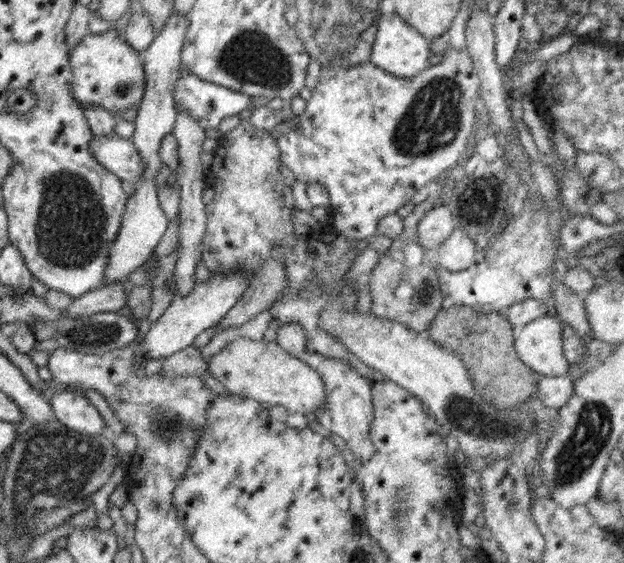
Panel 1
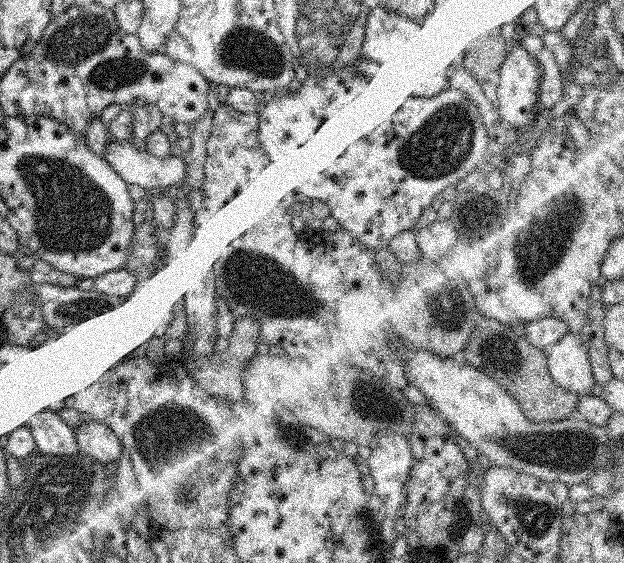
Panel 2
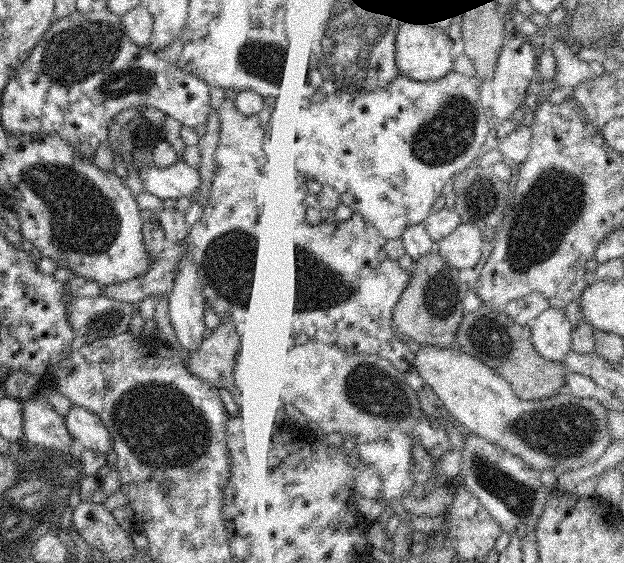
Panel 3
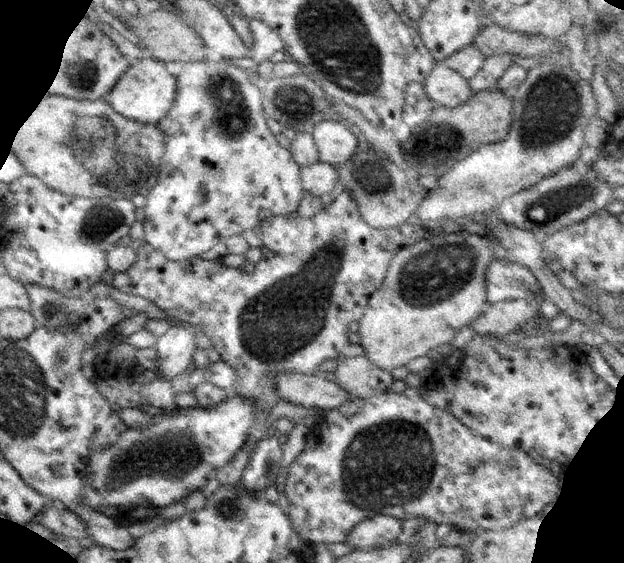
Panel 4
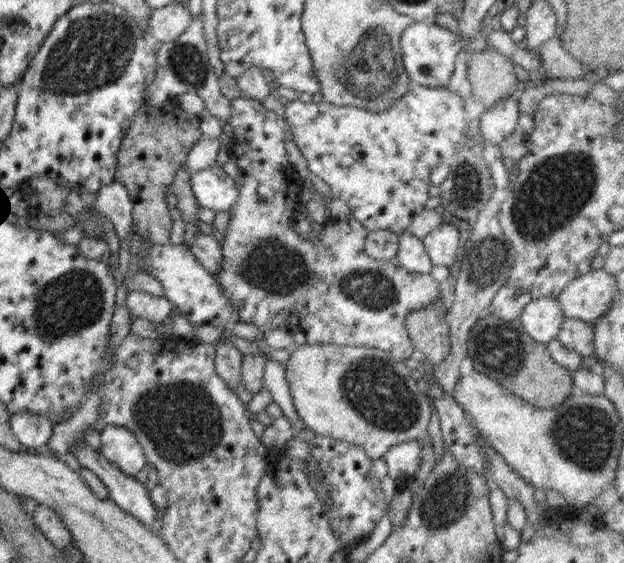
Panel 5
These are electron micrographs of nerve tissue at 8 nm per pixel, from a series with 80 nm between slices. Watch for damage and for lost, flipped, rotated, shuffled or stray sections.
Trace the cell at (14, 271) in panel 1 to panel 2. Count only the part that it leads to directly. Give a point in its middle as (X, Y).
(0, 231)

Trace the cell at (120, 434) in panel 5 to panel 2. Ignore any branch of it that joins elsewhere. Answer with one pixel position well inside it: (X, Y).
(96, 441)

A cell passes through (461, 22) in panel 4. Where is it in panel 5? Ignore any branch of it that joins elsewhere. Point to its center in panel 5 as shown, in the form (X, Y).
(589, 297)

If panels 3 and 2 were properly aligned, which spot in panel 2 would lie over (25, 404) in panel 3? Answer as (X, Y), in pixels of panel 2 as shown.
(44, 425)

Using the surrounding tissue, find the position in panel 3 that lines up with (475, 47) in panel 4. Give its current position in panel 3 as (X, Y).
(600, 337)

